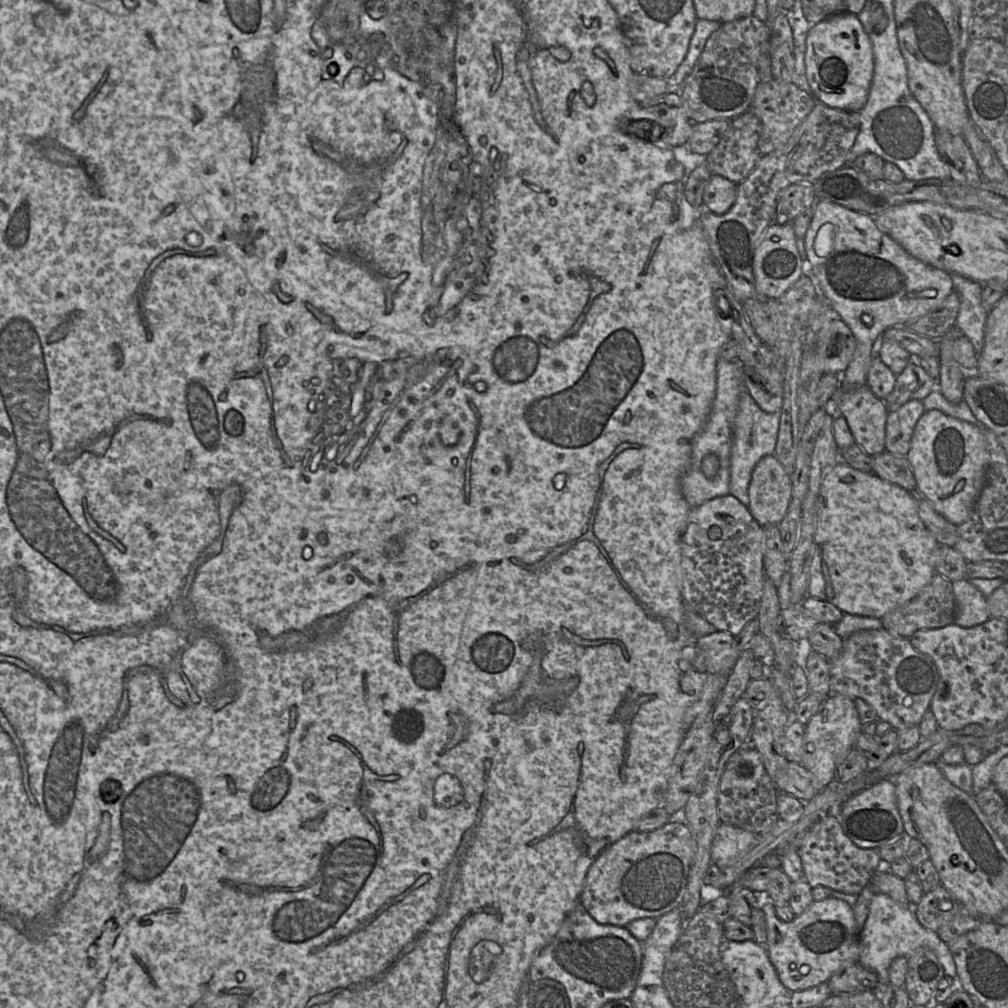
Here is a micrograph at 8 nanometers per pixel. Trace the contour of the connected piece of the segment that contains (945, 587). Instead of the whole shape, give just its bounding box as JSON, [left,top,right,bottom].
[881,573,956,639]

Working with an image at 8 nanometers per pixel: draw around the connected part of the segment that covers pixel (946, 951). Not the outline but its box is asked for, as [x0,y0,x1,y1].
[859,893,957,984]

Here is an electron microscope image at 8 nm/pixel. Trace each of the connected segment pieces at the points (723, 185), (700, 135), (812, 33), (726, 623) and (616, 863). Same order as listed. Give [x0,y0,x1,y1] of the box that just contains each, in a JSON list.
[[703,175,738,215],[686,120,731,156],[806,13,874,112],[680,495,765,635],[579,822,694,927]]

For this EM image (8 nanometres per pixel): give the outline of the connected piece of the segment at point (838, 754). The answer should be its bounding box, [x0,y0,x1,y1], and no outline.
[799,694,862,787]

